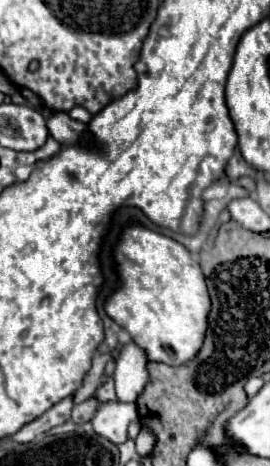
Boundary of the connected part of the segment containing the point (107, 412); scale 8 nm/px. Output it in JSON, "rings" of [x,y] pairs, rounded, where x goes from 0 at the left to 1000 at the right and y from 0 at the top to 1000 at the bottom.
{"rings":[[[367,863],[367,876],[352,880],[337,910],[367,936],[389,936],[419,953],[448,953],[470,944],[470,914],[493,901],[515,901],[500,867]]]}

